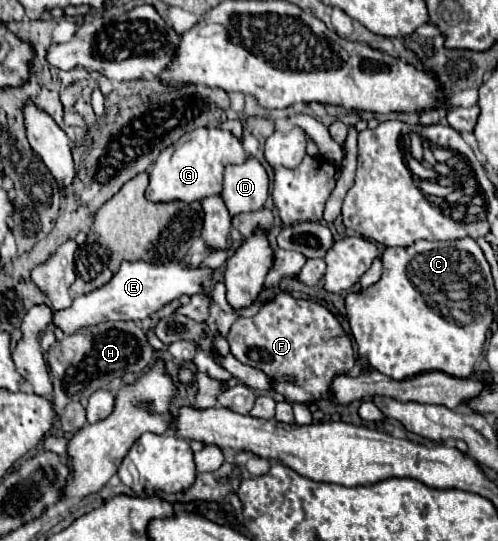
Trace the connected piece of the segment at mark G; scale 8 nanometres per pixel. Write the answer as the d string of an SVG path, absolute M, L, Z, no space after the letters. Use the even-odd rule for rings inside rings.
M197 128L159 154L153 170L149 172L145 196L151 202L195 202L213 194L221 194L223 168L227 164L243 164L247 158L249 154L241 146L241 140L231 132L221 128Z

